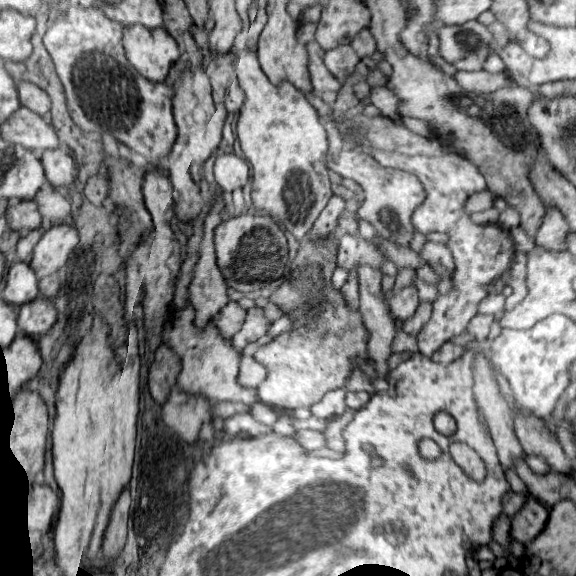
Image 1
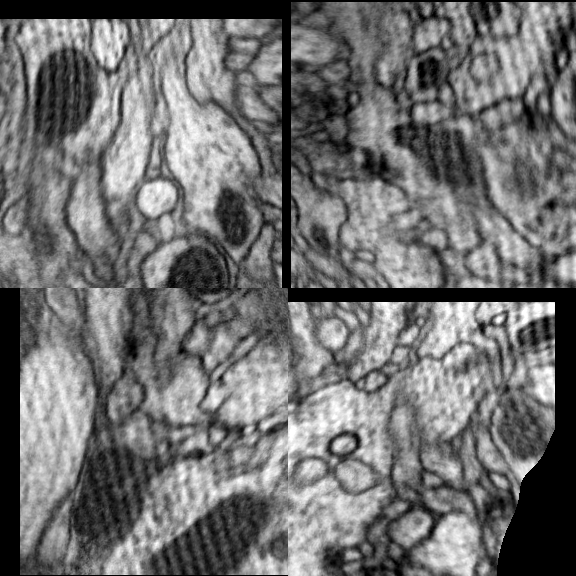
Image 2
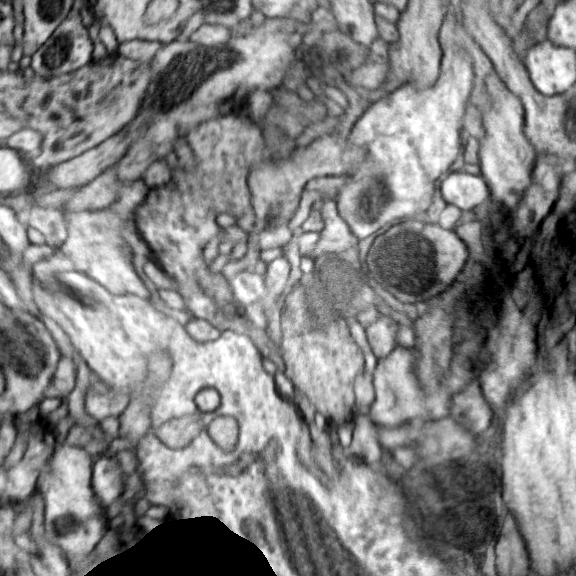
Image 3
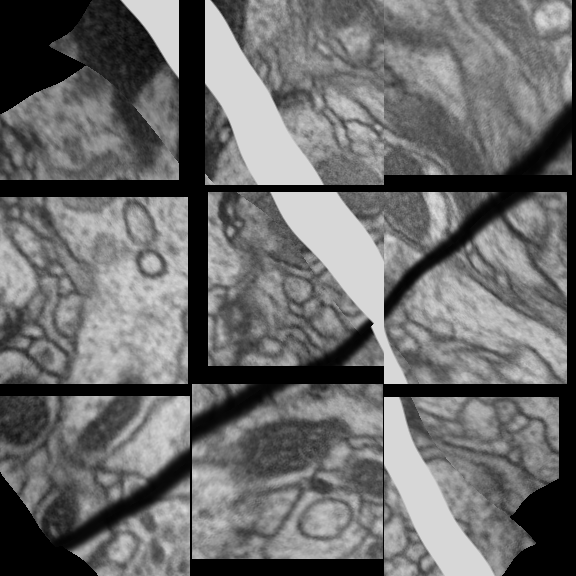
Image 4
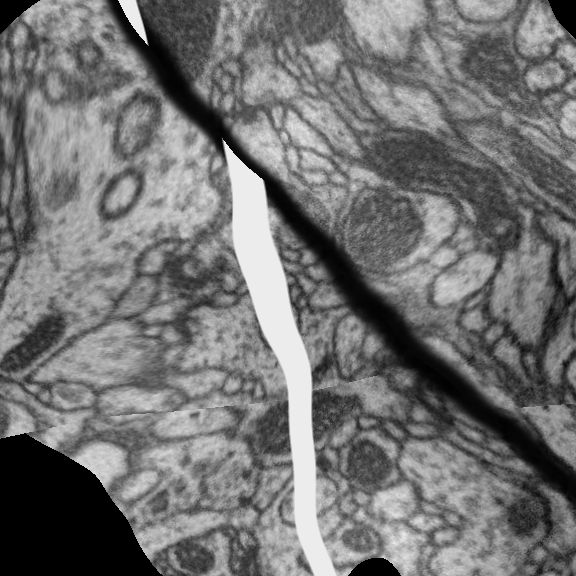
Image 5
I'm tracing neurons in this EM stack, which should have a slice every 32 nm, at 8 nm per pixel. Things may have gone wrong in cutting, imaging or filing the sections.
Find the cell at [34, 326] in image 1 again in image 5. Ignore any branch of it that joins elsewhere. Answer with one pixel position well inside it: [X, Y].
[545, 75]

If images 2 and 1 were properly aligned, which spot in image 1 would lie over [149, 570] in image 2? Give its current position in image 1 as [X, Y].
[205, 567]

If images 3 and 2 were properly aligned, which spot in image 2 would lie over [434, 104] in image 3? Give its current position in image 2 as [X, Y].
[187, 111]

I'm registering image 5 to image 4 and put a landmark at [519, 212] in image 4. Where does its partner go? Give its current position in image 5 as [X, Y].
[572, 258]

